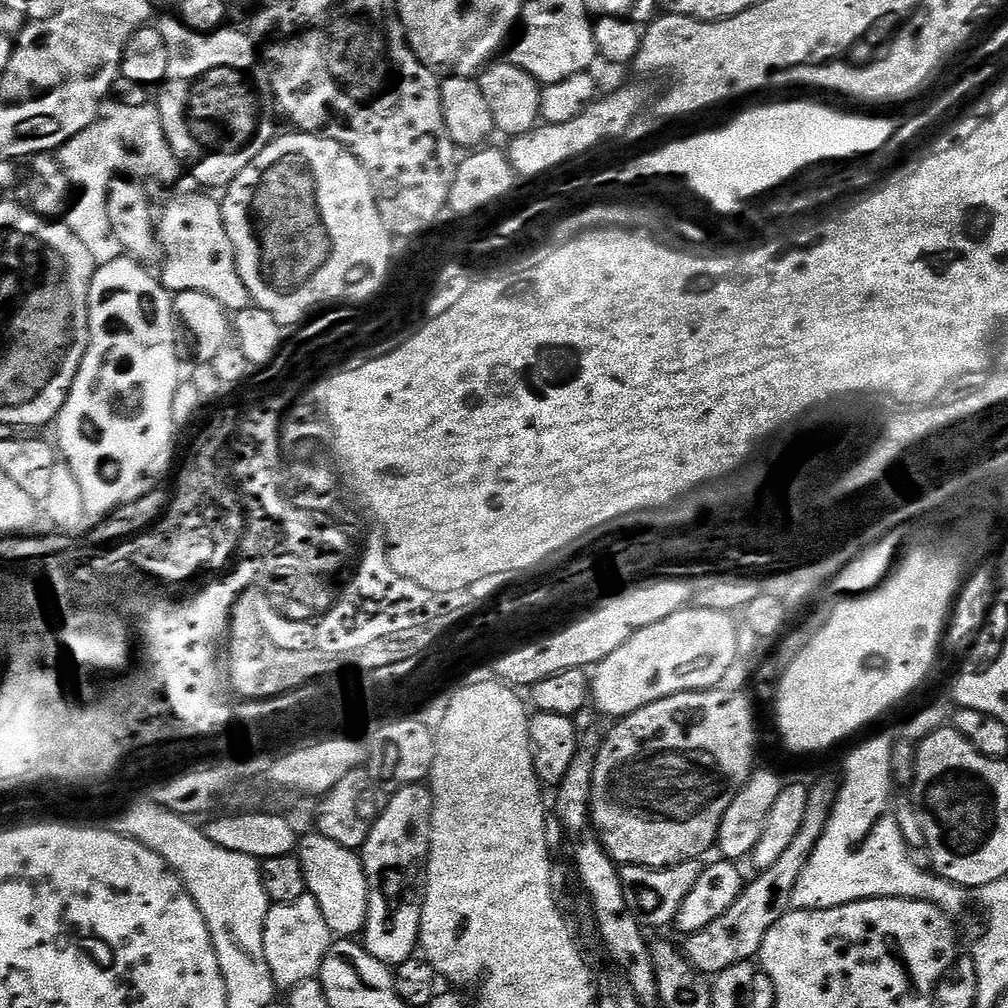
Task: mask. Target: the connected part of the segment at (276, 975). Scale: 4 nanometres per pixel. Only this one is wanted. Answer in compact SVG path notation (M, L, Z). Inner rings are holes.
M305 894L294 902L269 907L262 946L266 946L266 966L270 966L277 989L290 990L298 986L298 982L317 979L328 948L333 943L330 926L326 926L326 918L322 918L322 910L312 896Z

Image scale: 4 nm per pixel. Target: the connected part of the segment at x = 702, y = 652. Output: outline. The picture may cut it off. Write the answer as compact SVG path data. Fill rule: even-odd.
M689 606L678 614L670 614L670 618L662 618L662 622L654 622L654 626L638 630L630 639L622 642L622 646L618 646L614 654L595 665L590 676L590 700L596 711L605 718L623 718L642 710L642 706L650 706L650 702L658 702L674 694L707 692L723 685L720 683L731 670L732 663L736 660L736 651L740 648L740 640L736 637L736 624L732 619L727 612Z

